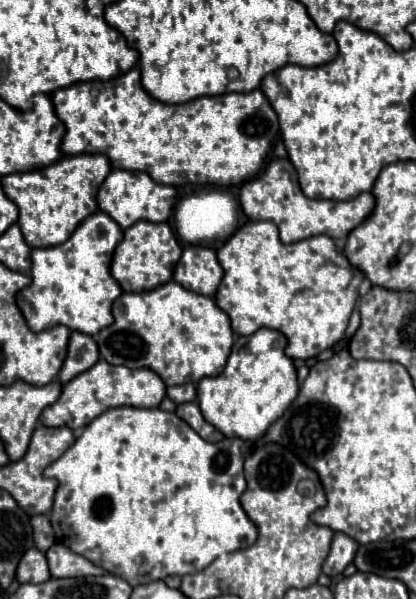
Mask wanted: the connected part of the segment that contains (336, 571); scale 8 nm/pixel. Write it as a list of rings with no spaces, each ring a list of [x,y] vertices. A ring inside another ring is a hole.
[[[337,532],[335,538],[333,538],[333,544],[331,544],[331,552],[329,552],[329,556],[323,564],[323,572],[327,576],[335,578],[347,568],[347,564],[353,562],[353,558],[355,558],[355,566],[357,566],[359,563],[358,555],[355,556],[357,546],[358,544],[353,538],[349,538],[343,532]]]

